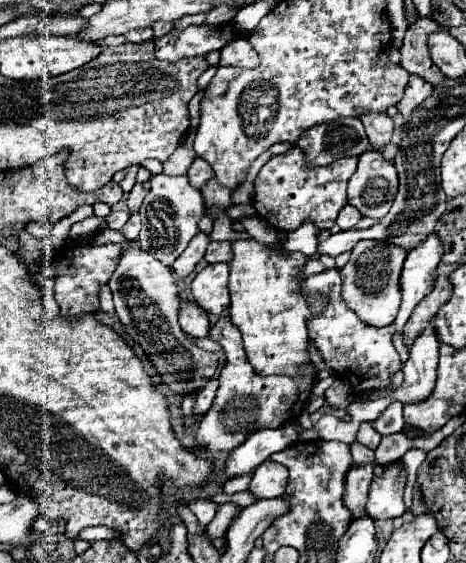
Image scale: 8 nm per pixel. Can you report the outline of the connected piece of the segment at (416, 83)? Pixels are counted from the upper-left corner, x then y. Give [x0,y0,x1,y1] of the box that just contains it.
[397,74,433,120]

